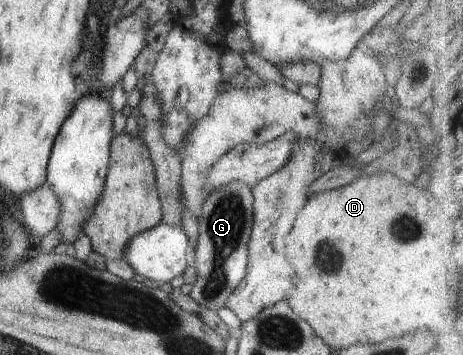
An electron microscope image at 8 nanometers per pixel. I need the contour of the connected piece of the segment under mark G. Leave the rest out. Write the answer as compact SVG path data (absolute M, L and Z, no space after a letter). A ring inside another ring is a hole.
M240 180L208 192L198 217L199 237L196 244L196 282L189 295L202 308L218 311L225 306L234 288L244 278L248 264L248 241L254 224L253 192Z

